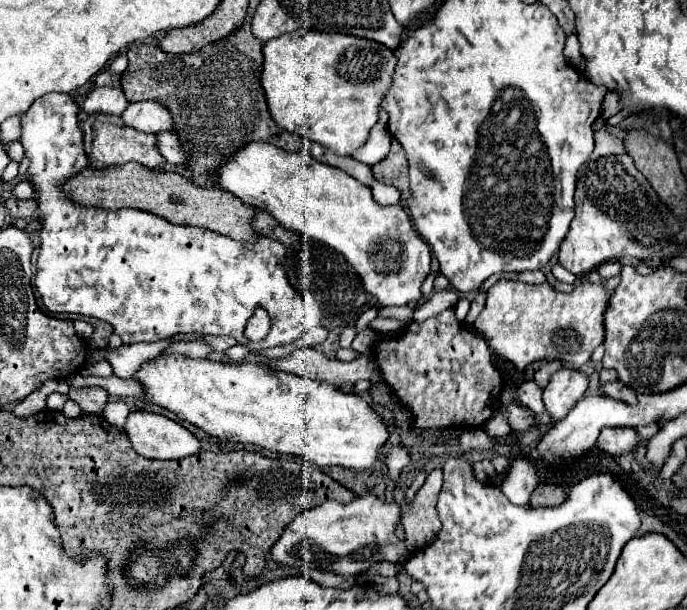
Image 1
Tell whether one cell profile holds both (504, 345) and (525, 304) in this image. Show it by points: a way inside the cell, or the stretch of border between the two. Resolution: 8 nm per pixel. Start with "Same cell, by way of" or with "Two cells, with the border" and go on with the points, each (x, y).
Same cell, by way of (519, 335)

